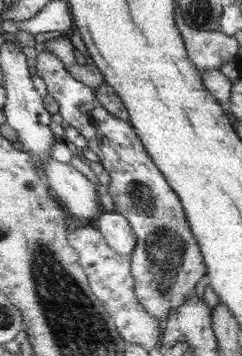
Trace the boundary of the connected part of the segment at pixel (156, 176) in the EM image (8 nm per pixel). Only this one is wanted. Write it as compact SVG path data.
M45 48L45 51L32 54L32 65L34 72L44 80L48 94L60 105L60 116L76 128L87 140L87 146L99 155L102 166L111 178L107 194L110 194L113 200L114 210L127 217L133 226L133 231L137 233L138 244L131 256L131 270L139 286L136 292L140 304L165 325L173 322L178 308L191 298L191 290L199 284L199 280L206 281L208 276L208 265L205 264L204 253L193 234L188 213L185 212L180 196L145 148L144 141L133 128L133 124L109 113L97 99L93 88L71 75L67 65L53 51Z

